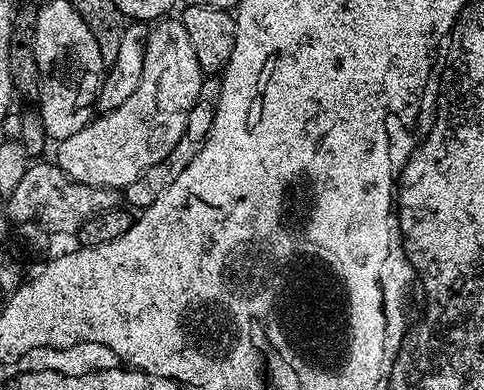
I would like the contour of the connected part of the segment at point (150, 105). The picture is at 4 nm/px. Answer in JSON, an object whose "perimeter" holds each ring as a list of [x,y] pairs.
{"perimeter":[[[162,18],[149,28],[147,46],[143,54],[143,78],[139,78],[139,87],[135,94],[110,112],[101,112],[89,121],[79,134],[71,134],[71,138],[60,141],[56,145],[55,163],[75,182],[90,184],[96,188],[116,188],[123,190],[143,170],[151,170],[155,162],[163,162],[171,150],[185,134],[189,111],[199,104],[203,73],[199,66],[199,58],[195,58],[195,46],[191,46],[191,38],[187,30],[177,18]]]}

